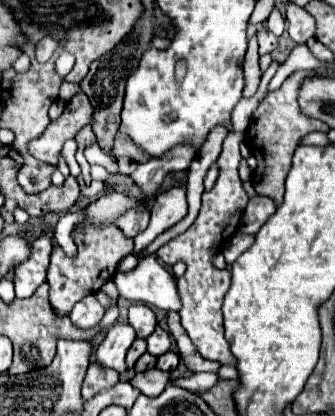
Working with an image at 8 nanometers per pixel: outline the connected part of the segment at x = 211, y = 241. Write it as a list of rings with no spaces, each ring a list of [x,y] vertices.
[[[269,66],[267,72],[263,74],[261,78],[261,86],[257,90],[257,94],[251,98],[251,100],[241,100],[237,106],[235,106],[235,132],[229,132],[225,142],[223,142],[223,150],[217,158],[217,166],[219,166],[219,176],[217,176],[217,182],[213,186],[211,192],[205,192],[203,194],[203,204],[201,204],[201,210],[199,210],[199,216],[197,220],[193,222],[193,226],[179,234],[177,238],[169,240],[165,246],[161,246],[157,250],[157,256],[173,266],[175,262],[185,262],[187,264],[187,272],[185,276],[181,276],[177,280],[177,290],[179,290],[179,298],[181,298],[181,324],[183,328],[187,330],[189,338],[193,340],[195,348],[205,356],[205,358],[213,358],[225,366],[235,366],[235,356],[231,354],[229,350],[229,344],[223,336],[223,314],[221,314],[221,304],[223,304],[223,296],[227,294],[229,286],[231,286],[231,272],[229,270],[219,270],[215,268],[211,262],[213,258],[219,254],[219,248],[223,246],[223,242],[237,232],[239,224],[241,224],[241,216],[245,212],[245,206],[247,206],[247,192],[243,190],[241,186],[241,180],[239,180],[238,168],[240,166],[241,154],[239,154],[239,144],[243,140],[243,128],[249,126],[249,120],[251,120],[251,114],[253,110],[259,106],[259,100],[261,96],[265,94],[267,90],[267,84],[269,80],[273,78],[273,74],[277,72],[277,68]]]

